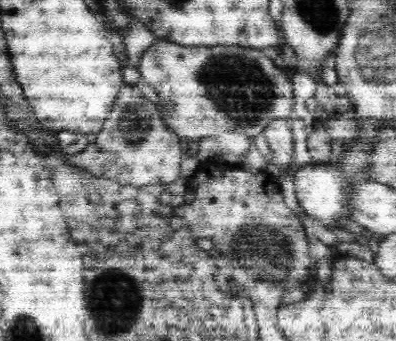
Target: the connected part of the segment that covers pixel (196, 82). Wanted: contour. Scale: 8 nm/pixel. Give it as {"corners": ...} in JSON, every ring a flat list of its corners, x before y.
{"corners":[[158,39,148,48,148,51,140,57,140,65,138,67,140,72,142,83,149,85,151,88,155,89,163,105,160,106,159,110,162,119,165,120,167,127,170,127,180,139,187,139,188,142,203,139,203,137,215,137,215,135,221,135,225,131,238,131,239,133,247,137,255,137,263,131,265,127,269,127,269,123,273,119,283,119,289,122,292,118,298,116,297,109,294,100,294,89,291,82,291,75,289,71,277,67,271,59,268,59,261,50,257,48,247,48,247,47,187,47,177,45,175,43]]}

